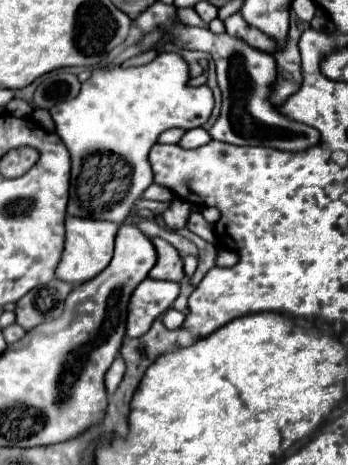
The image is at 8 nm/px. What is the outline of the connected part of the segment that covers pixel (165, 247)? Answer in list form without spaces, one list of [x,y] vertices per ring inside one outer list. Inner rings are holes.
[[[152,237],[150,241],[156,247],[158,261],[152,267],[148,277],[164,279],[164,281],[176,281],[176,283],[182,281],[184,279],[184,271],[182,271],[182,259],[180,259],[178,251],[168,241],[164,241],[160,237]]]

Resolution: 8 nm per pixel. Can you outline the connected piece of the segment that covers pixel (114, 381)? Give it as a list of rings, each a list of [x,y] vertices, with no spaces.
[[[116,357],[114,363],[112,363],[112,367],[110,367],[108,373],[106,373],[106,389],[108,389],[108,393],[114,393],[114,391],[116,391],[118,383],[122,381],[124,369],[126,369],[124,359],[122,359],[122,357]]]

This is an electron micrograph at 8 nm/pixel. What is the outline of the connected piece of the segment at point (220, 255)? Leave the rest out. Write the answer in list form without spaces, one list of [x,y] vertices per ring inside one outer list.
[[[217,249],[216,265],[219,267],[232,267],[238,262],[238,254],[229,249]]]

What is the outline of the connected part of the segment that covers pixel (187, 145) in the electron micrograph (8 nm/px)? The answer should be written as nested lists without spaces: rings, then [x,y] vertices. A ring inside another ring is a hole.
[[[196,127],[196,129],[190,129],[186,135],[184,135],[184,139],[180,139],[180,147],[184,147],[184,149],[196,149],[196,147],[202,147],[202,145],[206,145],[206,143],[210,143],[212,141],[212,137],[210,137],[210,133],[204,129],[204,127]]]

